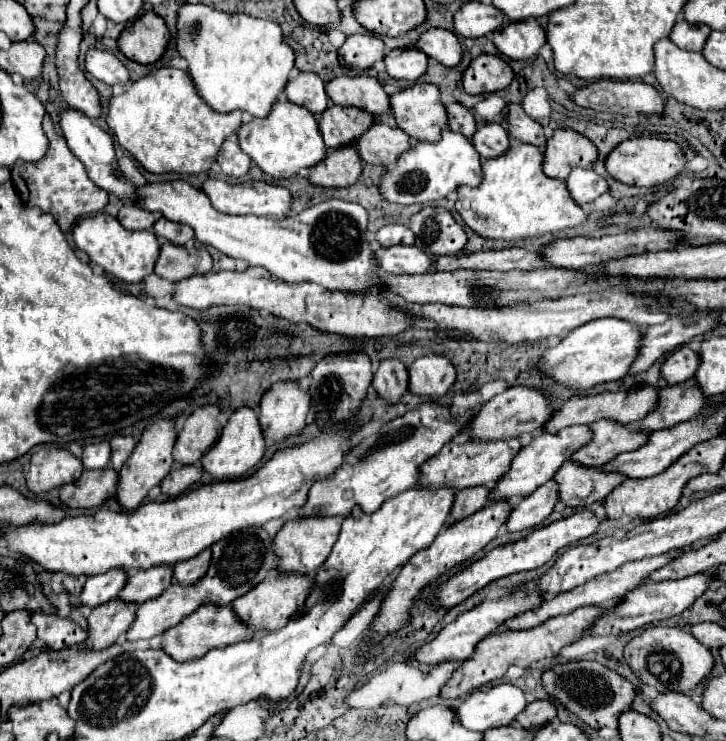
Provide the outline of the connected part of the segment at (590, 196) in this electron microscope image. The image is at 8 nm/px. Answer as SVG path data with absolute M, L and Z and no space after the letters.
M573 169L567 177L567 189L577 203L589 203L607 191L607 181L593 169Z

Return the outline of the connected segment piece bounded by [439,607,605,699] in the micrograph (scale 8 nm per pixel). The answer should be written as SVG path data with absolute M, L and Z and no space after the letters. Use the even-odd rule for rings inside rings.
M581 607L569 615L559 615L559 617L551 617L545 623L527 629L527 631L501 631L501 633L493 633L489 637L485 637L483 641L477 643L473 655L469 659L465 659L455 673L451 675L451 679L443 685L441 689L441 697L443 699L457 699L457 697L465 697L467 693L471 693L473 689L487 685L491 681L497 681L505 675L507 667L511 665L519 665L519 667L527 667L535 661L541 659L551 659L559 653L561 647L577 641L583 637L583 633L589 629L589 625L603 615L605 609L603 607Z

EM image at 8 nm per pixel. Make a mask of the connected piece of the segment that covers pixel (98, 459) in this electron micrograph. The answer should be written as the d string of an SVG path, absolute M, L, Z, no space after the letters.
M101 441L85 445L81 459L85 469L105 469L109 467L109 457L111 457L111 447L107 441Z

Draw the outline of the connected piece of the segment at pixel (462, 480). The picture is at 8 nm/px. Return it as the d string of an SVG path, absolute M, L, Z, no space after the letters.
M511 437L511 439L499 439L499 441L477 441L477 439L461 439L457 441L449 441L433 459L429 459L429 463L425 463L425 467L421 467L421 479L419 485L423 487L453 487L453 489L465 489L465 487L475 487L475 485L487 485L493 487L499 479L503 479L509 471L509 463L513 461L513 457L519 453L521 447L521 439L519 437Z

